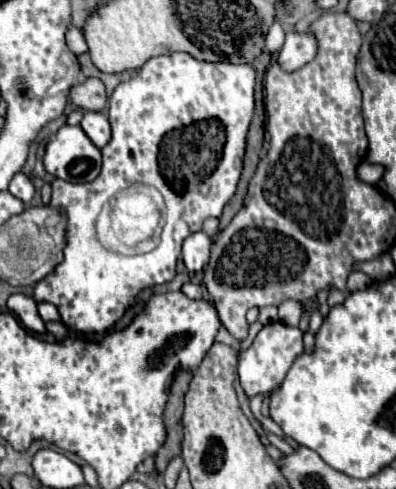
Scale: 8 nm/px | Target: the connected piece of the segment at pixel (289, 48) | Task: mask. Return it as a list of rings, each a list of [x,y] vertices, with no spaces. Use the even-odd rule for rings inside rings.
[[[289,31],[285,37],[285,43],[277,55],[277,63],[283,71],[291,73],[299,67],[307,65],[317,55],[317,41],[313,35]]]

